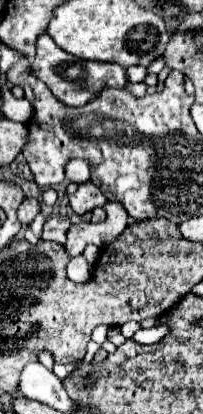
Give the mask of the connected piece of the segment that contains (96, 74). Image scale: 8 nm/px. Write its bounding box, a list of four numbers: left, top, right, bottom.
[30,32,130,106]

